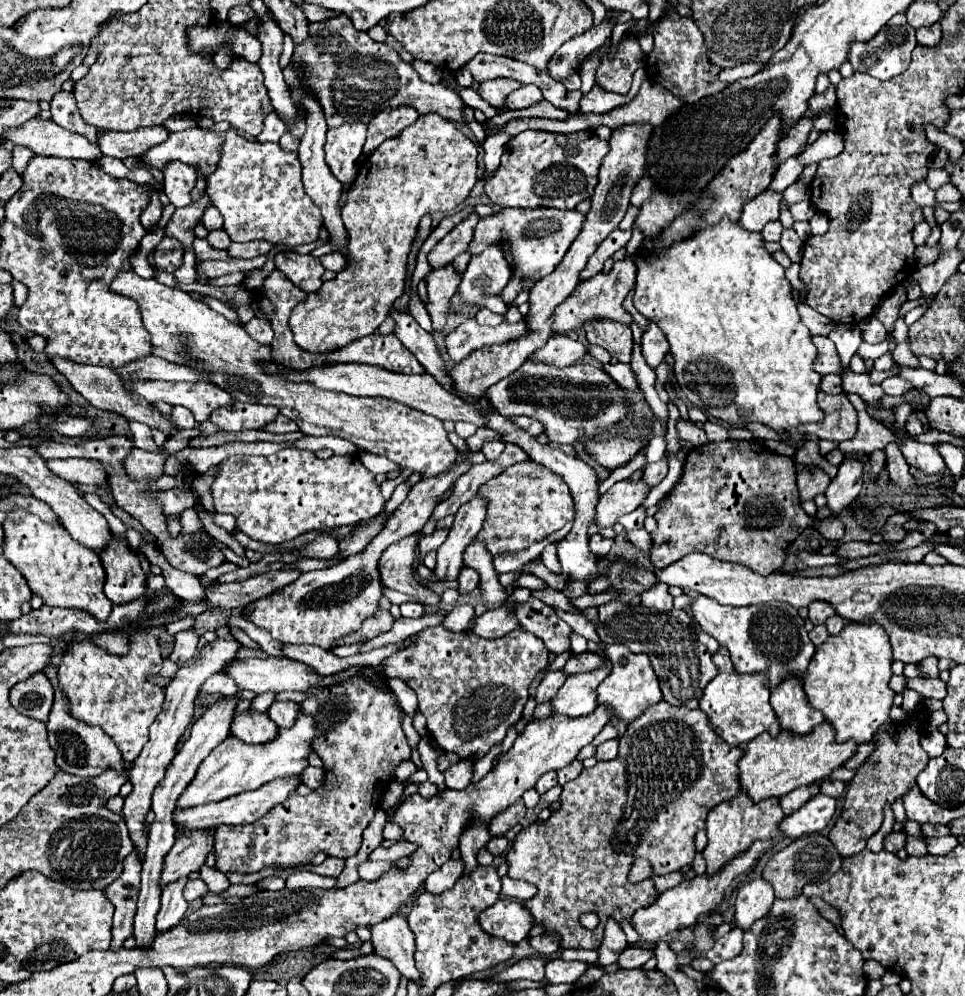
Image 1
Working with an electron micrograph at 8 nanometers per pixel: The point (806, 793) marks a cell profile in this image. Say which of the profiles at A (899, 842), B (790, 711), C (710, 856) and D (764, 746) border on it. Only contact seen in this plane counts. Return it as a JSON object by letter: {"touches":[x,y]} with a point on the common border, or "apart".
{"A":"apart","B":"apart","C":{"touches":[781,807]},"D":{"touches":[794,789]}}

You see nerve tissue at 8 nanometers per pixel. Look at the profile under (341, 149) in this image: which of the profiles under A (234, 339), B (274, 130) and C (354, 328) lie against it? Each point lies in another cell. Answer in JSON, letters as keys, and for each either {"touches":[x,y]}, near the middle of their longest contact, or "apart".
{"A":"apart","B":"apart","C":{"touches":[355,176]}}

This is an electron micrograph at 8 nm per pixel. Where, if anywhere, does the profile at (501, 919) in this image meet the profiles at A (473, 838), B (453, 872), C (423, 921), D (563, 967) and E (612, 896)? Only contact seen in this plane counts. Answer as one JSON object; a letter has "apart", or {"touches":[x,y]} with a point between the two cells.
{"A":"apart","B":"apart","C":{"touches":[486,931]},"D":"apart","E":{"touches":[528,912]}}

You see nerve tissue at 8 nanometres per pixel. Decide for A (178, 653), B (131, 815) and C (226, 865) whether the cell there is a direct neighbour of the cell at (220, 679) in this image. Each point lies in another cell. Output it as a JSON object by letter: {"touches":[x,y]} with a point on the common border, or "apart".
{"A":"apart","B":{"touches":[209,676]},"C":{"touches":[232,678]}}

